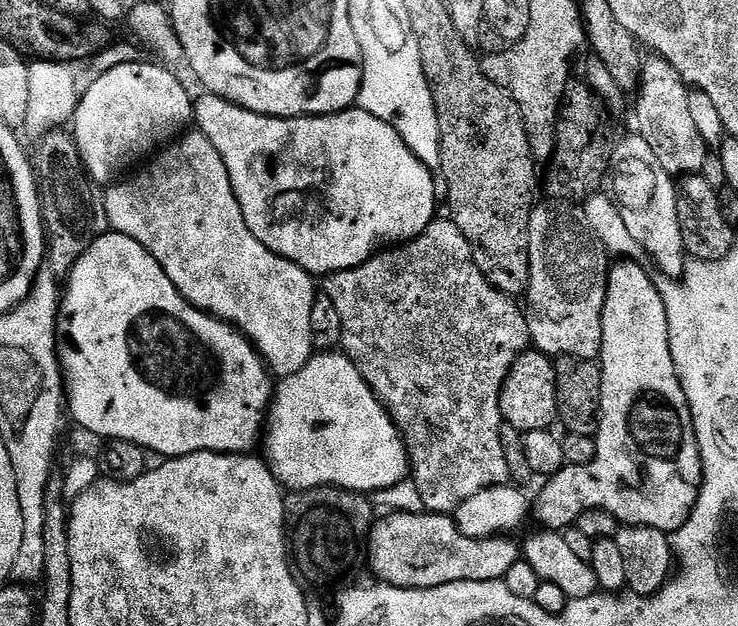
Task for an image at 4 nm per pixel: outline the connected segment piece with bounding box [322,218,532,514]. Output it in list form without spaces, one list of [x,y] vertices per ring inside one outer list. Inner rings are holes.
[[[437,218],[432,221],[432,225],[423,232],[420,236],[417,236],[415,240],[409,240],[399,246],[389,247],[387,250],[381,250],[376,255],[371,256],[365,264],[359,264],[356,268],[350,270],[342,270],[341,272],[333,272],[322,280],[322,292],[323,295],[330,298],[330,302],[334,302],[334,306],[338,310],[339,316],[342,317],[342,352],[343,355],[347,356],[352,364],[360,371],[362,378],[369,386],[372,387],[372,392],[379,398],[380,403],[384,405],[389,416],[396,421],[396,429],[400,431],[400,437],[404,439],[404,446],[408,450],[408,463],[410,465],[410,476],[414,481],[416,479],[416,492],[420,495],[420,500],[425,504],[423,507],[432,514],[452,514],[455,513],[456,509],[462,506],[462,502],[466,502],[466,498],[474,498],[474,494],[478,494],[482,490],[487,488],[498,488],[509,483],[510,477],[508,475],[508,463],[506,462],[506,454],[502,450],[502,438],[500,437],[500,425],[502,423],[502,417],[500,414],[500,391],[502,386],[506,382],[508,377],[508,371],[512,369],[512,364],[517,358],[524,352],[529,351],[530,345],[532,344],[532,335],[528,329],[528,317],[525,309],[520,308],[513,297],[508,296],[505,292],[498,291],[493,284],[487,280],[484,276],[484,272],[476,265],[476,254],[472,247],[471,242],[468,241],[468,237],[462,234],[462,230],[458,225],[455,224],[451,218]]]

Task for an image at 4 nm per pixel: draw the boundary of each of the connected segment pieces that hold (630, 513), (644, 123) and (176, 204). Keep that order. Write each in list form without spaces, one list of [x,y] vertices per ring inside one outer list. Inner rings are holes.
[[[632,258],[611,265],[608,274],[608,297],[602,314],[602,346],[598,363],[600,365],[600,414],[598,427],[594,432],[596,442],[596,457],[588,464],[577,464],[565,466],[558,474],[547,477],[543,481],[544,489],[534,496],[534,516],[540,519],[539,527],[549,532],[563,533],[571,529],[577,523],[581,514],[585,511],[608,511],[624,526],[635,526],[638,528],[657,528],[660,532],[674,533],[681,528],[685,522],[692,517],[692,511],[696,508],[696,500],[700,497],[701,485],[704,482],[704,467],[700,457],[700,447],[696,431],[692,425],[692,411],[686,402],[686,394],[682,390],[682,382],[674,370],[674,358],[670,354],[670,334],[668,333],[668,315],[664,305],[664,295],[660,293],[657,281],[648,277],[648,272],[637,261]]]
[[[658,54],[645,59],[642,78],[636,100],[635,131],[658,154],[658,162],[674,178],[683,178],[705,171],[704,163],[708,160],[710,149],[704,141],[704,135],[694,122],[694,114],[690,114],[690,88],[678,74],[670,62],[666,62]]]
[[[192,130],[171,141],[148,163],[132,174],[137,176],[129,175],[124,178],[129,180],[121,179],[105,191],[109,191],[104,196],[107,227],[141,244],[195,308],[215,316],[217,320],[225,320],[244,333],[277,377],[283,378],[302,370],[314,355],[310,316],[318,295],[317,285],[316,288],[312,285],[313,277],[309,273],[303,272],[294,262],[274,254],[254,238],[242,218],[222,154],[214,150],[210,138],[206,138],[203,132]]]

